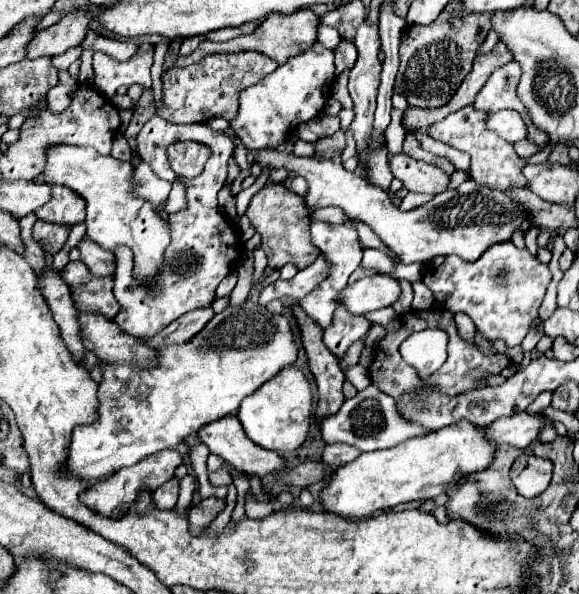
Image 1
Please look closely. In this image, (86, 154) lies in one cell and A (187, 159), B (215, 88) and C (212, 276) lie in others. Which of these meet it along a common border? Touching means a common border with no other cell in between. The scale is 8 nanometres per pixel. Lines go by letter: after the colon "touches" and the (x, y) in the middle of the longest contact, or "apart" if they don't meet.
A: apart
B: apart
C: touches (162, 267)

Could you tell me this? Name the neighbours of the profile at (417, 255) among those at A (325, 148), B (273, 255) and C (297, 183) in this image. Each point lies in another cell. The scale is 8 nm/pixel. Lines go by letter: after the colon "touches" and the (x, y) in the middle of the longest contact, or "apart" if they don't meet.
A: touches (325, 159)
B: touches (306, 205)
C: touches (307, 183)

